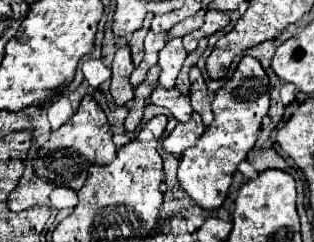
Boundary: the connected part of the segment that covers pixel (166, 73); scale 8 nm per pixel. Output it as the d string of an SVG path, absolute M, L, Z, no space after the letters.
M172 39L172 41L168 41L166 45L164 45L164 49L160 51L160 61L158 61L158 65L162 67L162 73L160 73L160 79L158 79L158 83L162 85L162 87L166 87L166 89L172 89L174 87L174 83L176 83L176 77L178 77L178 73L180 73L180 67L182 67L182 63L184 63L184 59L186 59L186 51L184 51L184 47L182 47L182 39Z

